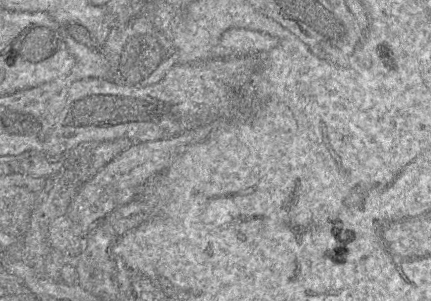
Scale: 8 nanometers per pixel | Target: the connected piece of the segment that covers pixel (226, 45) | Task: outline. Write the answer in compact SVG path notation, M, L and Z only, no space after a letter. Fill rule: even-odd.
M231 28L225 31L213 49L213 56L228 58L246 55L258 55L270 51L278 39L262 32Z

